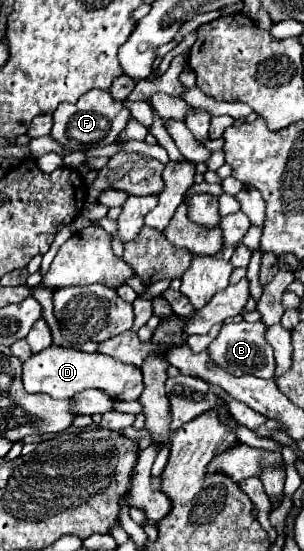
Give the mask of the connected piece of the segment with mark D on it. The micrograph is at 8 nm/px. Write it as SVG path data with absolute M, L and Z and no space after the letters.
M51 345L45 351L31 355L23 363L23 381L27 393L47 393L55 399L73 397L85 389L95 387L107 391L113 399L135 401L143 391L143 375L139 367L125 365L101 353L85 353L79 349L59 347L59 345Z

